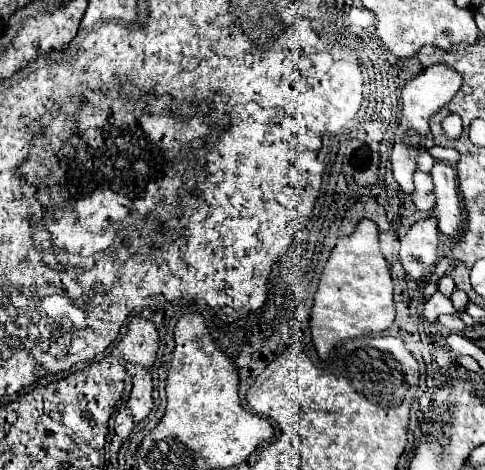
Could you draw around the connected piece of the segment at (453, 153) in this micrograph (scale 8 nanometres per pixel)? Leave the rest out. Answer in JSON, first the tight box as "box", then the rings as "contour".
{"box":[427,146,459,164],"contour":[[[433,146],[427,150],[435,160],[439,162],[445,162],[445,164],[457,164],[459,162],[459,154],[455,148],[443,148],[443,146]]]}

